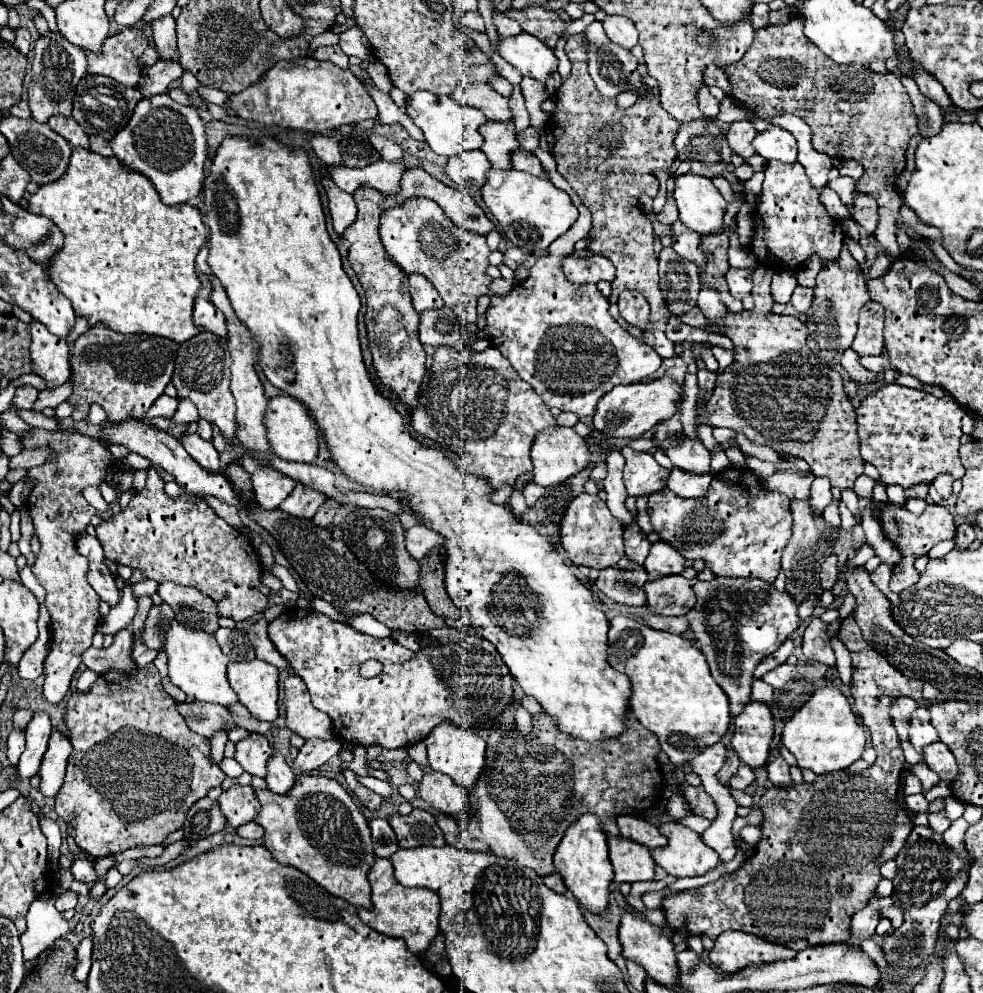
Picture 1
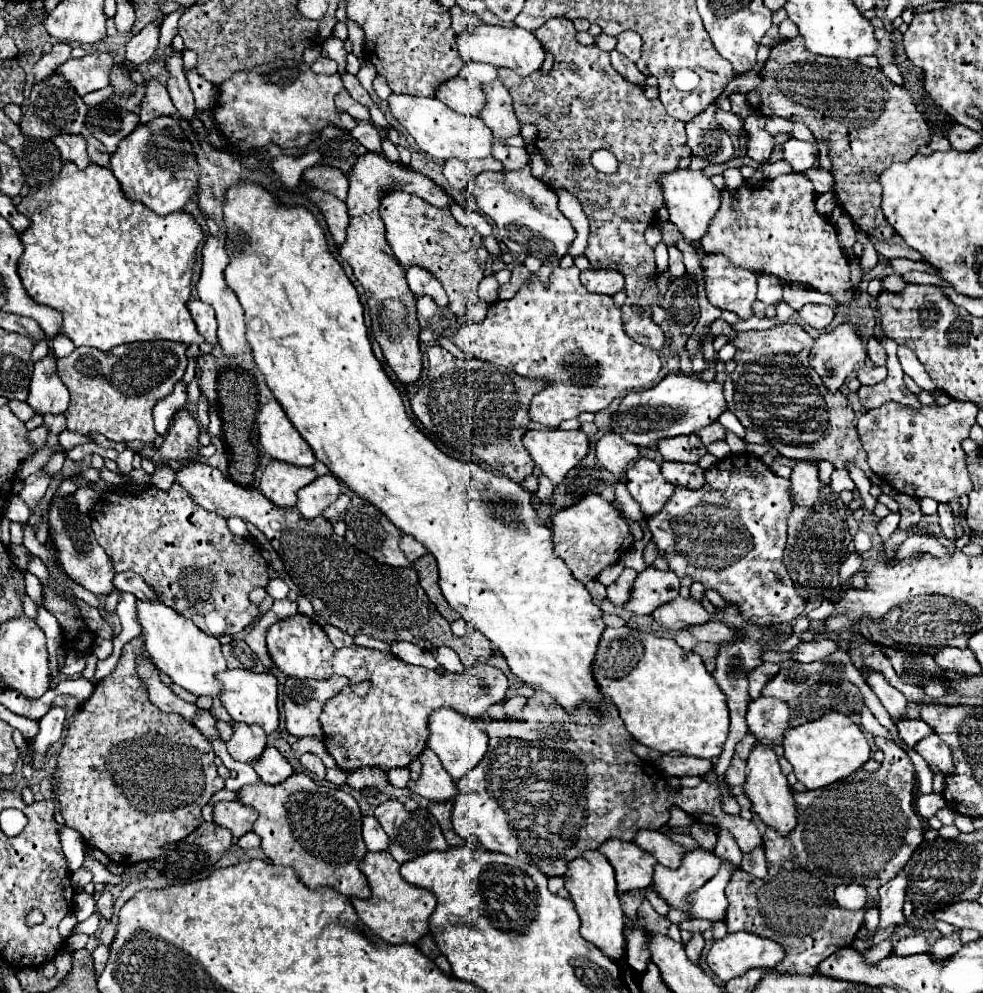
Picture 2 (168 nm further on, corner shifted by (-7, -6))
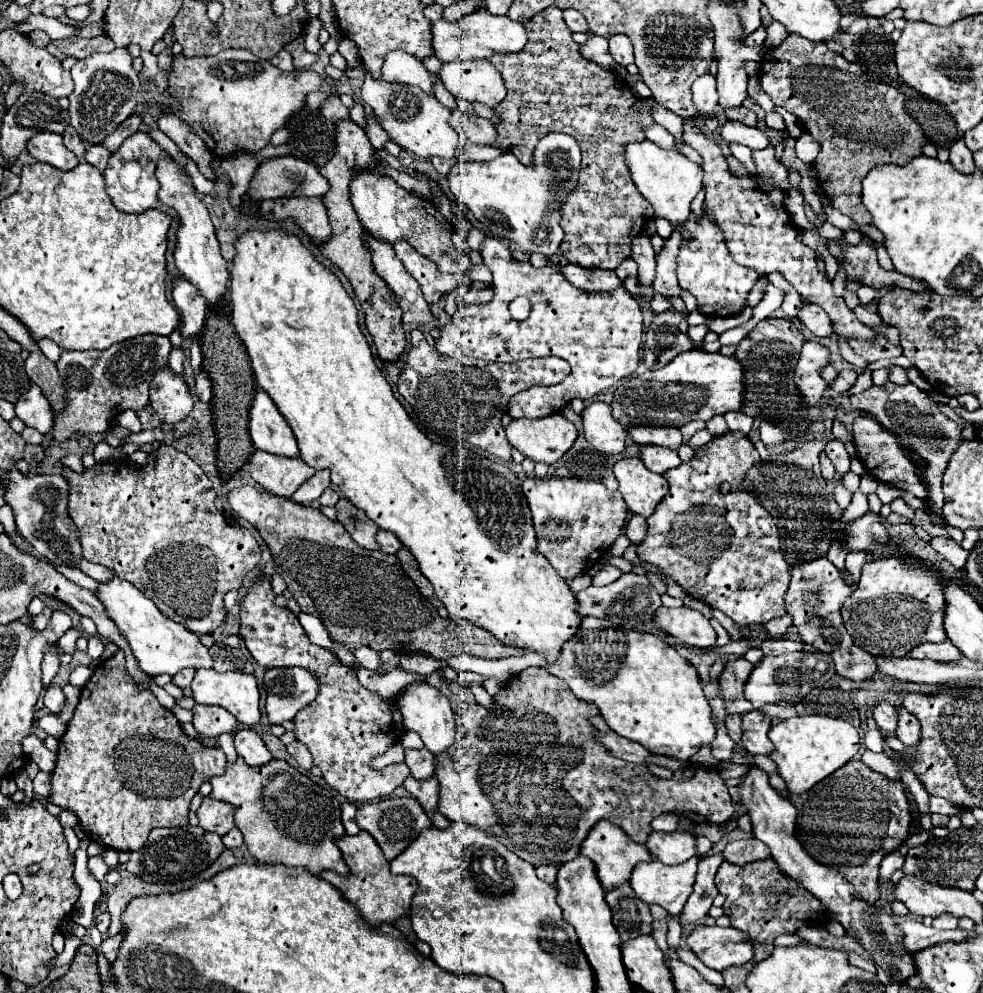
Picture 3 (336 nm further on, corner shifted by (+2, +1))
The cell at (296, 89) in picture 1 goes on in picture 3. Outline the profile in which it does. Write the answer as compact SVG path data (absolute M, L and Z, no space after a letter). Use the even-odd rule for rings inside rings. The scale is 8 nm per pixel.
M229 49L221 51L217 57L183 57L173 59L173 69L169 73L169 89L165 97L157 103L161 113L173 113L171 101L179 101L183 111L177 111L183 121L187 121L193 131L207 143L213 155L227 157L237 151L261 151L277 129L283 129L291 117L305 105L305 99L311 91L319 91L323 77L315 71L281 71L271 61L259 59L251 51Z

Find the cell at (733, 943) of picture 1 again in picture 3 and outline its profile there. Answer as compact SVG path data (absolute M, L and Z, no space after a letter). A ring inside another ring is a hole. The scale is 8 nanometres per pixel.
M699 925L687 937L689 949L711 969L723 971L753 959L753 941L735 927Z

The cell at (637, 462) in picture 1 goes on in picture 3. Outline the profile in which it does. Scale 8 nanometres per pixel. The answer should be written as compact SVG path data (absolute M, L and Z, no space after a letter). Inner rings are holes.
M639 457L619 459L613 467L613 475L619 481L619 491L627 507L643 517L649 517L667 493L663 475L651 473Z

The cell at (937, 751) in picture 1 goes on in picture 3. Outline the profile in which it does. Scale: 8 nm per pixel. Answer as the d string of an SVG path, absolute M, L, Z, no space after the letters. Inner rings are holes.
M897 707L897 709L901 709L901 721L897 725L895 735L905 745L917 745L921 741L921 725L919 725L919 721L911 713L907 713L903 707Z

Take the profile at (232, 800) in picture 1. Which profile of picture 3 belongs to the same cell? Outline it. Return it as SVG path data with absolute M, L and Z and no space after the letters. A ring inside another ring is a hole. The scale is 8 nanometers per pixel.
M205 797L201 807L197 809L197 817L199 817L199 825L205 831L213 831L219 835L225 835L227 831L231 831L235 827L235 807L223 801L217 801L213 797Z

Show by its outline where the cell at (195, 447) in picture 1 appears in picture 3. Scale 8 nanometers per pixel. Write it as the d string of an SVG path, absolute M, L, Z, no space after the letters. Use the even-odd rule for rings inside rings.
M169 367L161 369L161 373L157 373L153 379L149 401L159 419L171 427L181 423L193 409L193 399L189 395L187 383L181 375L171 373Z

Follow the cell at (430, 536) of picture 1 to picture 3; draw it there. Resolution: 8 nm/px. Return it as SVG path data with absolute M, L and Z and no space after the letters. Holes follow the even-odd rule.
M379 531L377 543L381 545L381 551L385 551L385 553L397 553L403 547L401 541L397 539L397 535L393 535L391 531Z

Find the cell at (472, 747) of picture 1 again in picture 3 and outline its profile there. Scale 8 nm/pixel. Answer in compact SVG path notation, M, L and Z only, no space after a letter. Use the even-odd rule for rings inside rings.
M421 683L421 685L409 687L401 695L401 713L403 713L403 725L405 725L405 729L419 733L419 737L425 743L425 747L433 755L449 751L461 739L459 727L457 727L457 719L455 719L455 713L451 709L451 701L439 689L435 689L429 683Z

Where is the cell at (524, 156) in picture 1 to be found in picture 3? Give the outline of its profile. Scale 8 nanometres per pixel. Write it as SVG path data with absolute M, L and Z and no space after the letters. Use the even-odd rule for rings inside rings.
M461 109L453 111L451 117L451 125L471 143L475 145L495 145L497 143L497 129L491 121L477 117L477 115L469 115L463 113Z

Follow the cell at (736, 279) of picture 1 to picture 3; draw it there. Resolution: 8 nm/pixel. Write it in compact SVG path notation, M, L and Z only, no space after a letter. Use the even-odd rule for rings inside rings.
M695 215L689 217L689 223L685 225L685 245L681 245L681 253L677 257L677 279L679 285L687 291L691 291L697 299L697 309L705 315L711 317L727 317L727 315L735 315L745 307L745 297L751 291L751 287L755 285L755 281L759 279L757 273L753 273L753 269L741 267L737 265L731 257L729 251L725 249L725 239L721 237L721 231L717 229L717 225L713 225L713 221L709 221L709 217L701 217L697 219Z

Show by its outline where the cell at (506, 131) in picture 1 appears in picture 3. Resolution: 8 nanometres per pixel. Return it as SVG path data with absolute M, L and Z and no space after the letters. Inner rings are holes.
M489 61L443 63L439 77L457 99L481 103L489 109L495 109L505 99L501 73Z

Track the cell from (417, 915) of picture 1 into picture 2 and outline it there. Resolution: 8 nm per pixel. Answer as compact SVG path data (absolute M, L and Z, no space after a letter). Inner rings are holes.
M366 852L360 868L370 884L372 896L368 900L350 898L358 918L388 944L416 944L428 932L428 918L436 908L436 896L426 888L404 882L400 864L388 852Z

